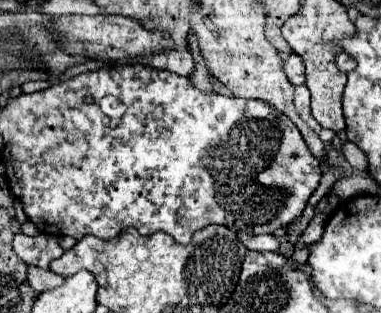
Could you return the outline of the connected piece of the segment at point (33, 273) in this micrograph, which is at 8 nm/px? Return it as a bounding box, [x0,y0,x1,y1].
[28,265,64,293]

